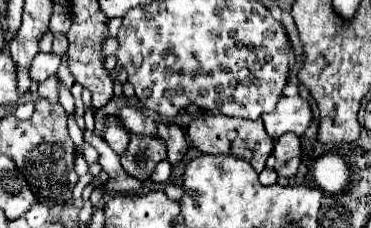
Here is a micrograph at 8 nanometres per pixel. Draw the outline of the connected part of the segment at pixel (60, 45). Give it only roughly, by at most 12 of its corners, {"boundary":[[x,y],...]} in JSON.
{"boundary":[[56,33],[52,53],[62,57],[68,51],[65,35]]}

